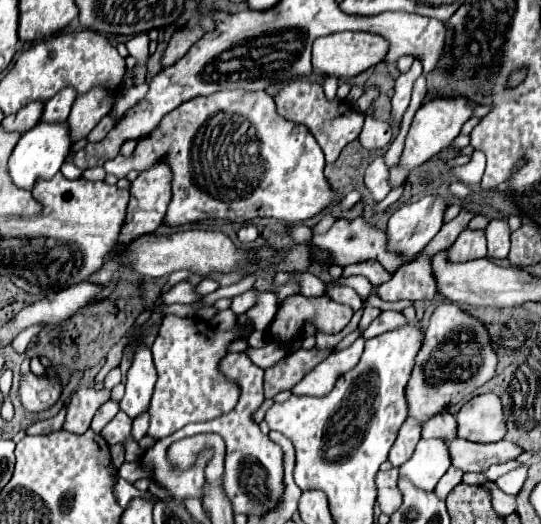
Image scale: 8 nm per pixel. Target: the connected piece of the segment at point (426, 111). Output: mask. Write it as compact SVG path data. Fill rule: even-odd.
M466 97L436 99L436 101L430 101L430 103L422 105L422 107L416 111L414 119L412 119L412 125L410 125L410 131L408 131L408 137L406 137L406 147L404 147L400 165L390 169L392 187L398 187L398 185L408 177L408 173L410 173L414 167L418 167L420 163L432 159L432 157L438 155L442 149L450 147L452 141L458 137L462 125L472 117L472 113L474 113L476 107L478 107L478 103L476 103L476 101L470 101L470 99L466 99Z

